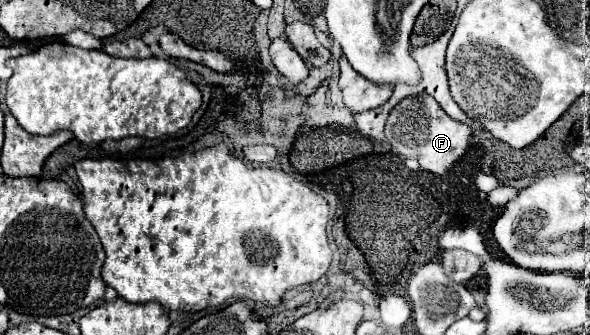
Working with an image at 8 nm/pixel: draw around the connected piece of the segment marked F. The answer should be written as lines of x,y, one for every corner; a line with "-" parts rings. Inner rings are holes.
420,92
416,96
400,100
400,104
392,108
386,120
384,134
400,156
416,158
424,170
434,172
438,176
446,176
448,168
466,152
472,130
468,124
452,120
430,94

